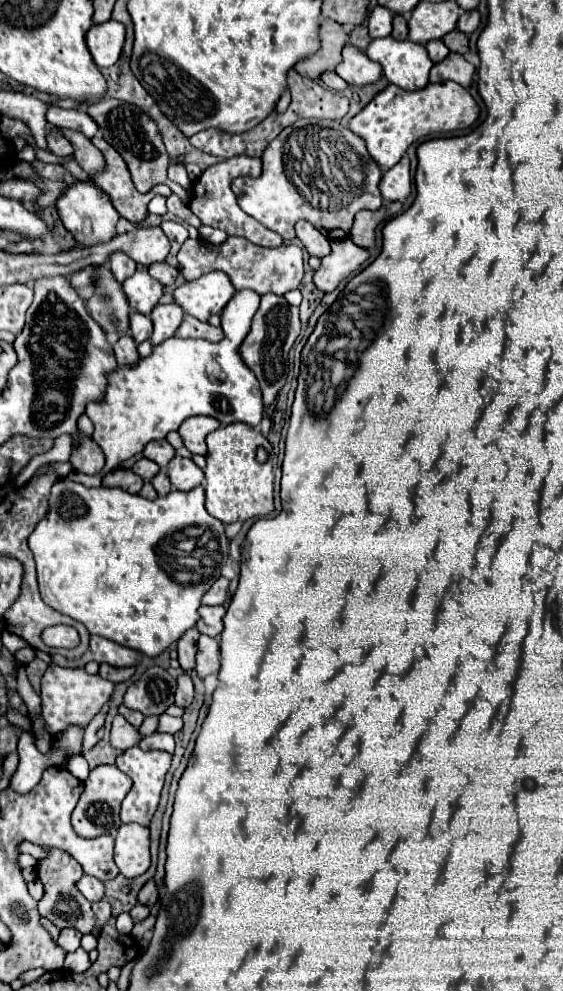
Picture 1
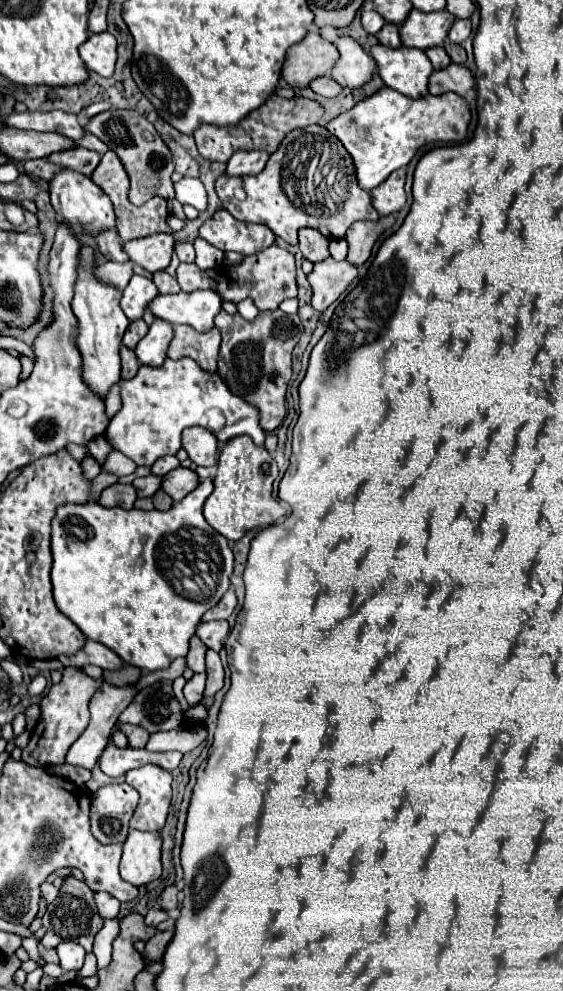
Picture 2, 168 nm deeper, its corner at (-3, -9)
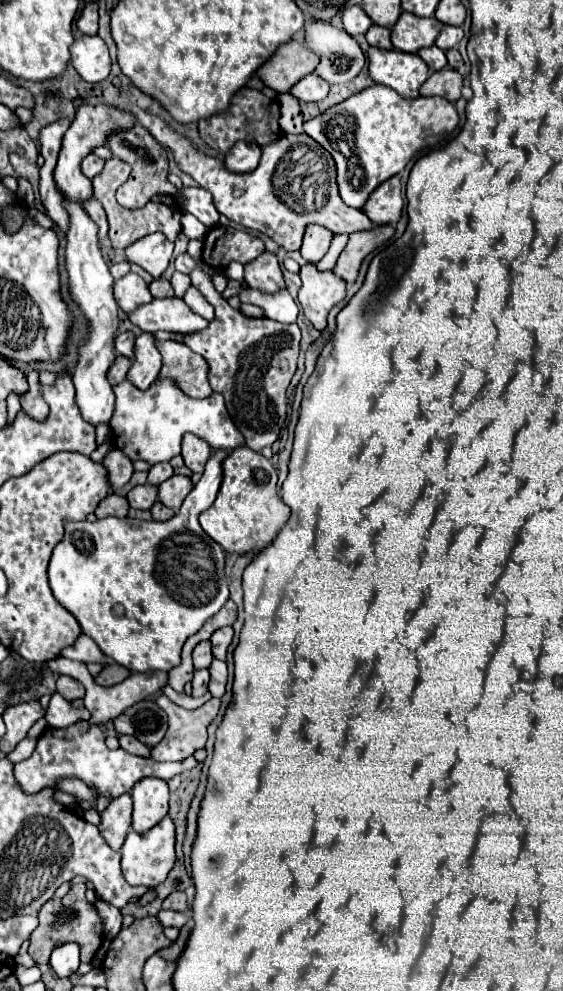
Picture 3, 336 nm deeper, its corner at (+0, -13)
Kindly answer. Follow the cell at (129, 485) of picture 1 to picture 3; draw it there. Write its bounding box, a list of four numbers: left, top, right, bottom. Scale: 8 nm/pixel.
[95,492,129,518]

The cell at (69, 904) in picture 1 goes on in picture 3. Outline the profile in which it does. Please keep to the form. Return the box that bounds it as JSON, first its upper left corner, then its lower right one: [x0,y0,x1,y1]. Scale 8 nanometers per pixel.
[29,884,105,964]

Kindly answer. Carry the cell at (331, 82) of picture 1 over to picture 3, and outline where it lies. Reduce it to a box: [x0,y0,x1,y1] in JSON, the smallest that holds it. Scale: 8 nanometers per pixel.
[291,74,329,102]

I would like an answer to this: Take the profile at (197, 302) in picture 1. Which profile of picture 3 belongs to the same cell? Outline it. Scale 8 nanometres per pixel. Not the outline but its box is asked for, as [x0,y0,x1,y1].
[129,298,209,334]

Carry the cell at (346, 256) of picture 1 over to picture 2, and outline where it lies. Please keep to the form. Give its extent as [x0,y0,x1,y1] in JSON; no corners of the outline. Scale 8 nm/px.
[308,258,358,312]

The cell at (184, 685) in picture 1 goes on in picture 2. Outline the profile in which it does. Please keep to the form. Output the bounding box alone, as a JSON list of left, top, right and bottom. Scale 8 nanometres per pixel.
[184,674,206,704]

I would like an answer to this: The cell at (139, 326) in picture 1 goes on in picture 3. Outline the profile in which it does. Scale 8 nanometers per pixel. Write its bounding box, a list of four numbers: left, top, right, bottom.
[115,332,135,360]

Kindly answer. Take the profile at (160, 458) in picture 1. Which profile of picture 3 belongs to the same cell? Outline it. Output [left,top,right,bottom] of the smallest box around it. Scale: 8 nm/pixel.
[147,462,173,486]

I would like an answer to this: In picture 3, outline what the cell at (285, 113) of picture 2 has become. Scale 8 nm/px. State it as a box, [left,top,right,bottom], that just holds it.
[199,88,283,154]

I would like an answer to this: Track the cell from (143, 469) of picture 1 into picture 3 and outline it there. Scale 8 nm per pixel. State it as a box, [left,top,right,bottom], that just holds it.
[127,484,157,510]

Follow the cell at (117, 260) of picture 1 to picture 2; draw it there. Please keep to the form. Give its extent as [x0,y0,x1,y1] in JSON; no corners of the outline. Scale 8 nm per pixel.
[96,228,128,262]

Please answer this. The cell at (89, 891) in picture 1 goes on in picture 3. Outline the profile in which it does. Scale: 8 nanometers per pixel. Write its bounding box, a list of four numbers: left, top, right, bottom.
[93,900,121,938]

